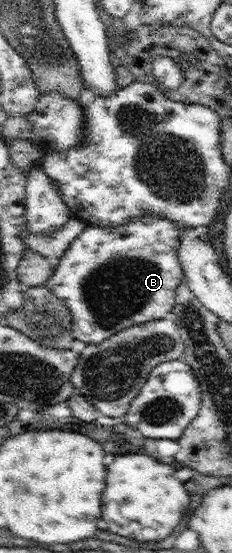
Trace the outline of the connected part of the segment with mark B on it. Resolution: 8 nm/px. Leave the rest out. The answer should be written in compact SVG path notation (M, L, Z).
M143 213L141 217L135 217L132 221L127 221L125 224L118 224L115 227L90 227L87 226L83 232L69 244L67 250L60 256L61 261L55 267L54 273L43 284L57 298L60 298L70 310L73 317L72 331L74 337L87 345L94 345L103 342L106 338L113 336L115 333L120 333L126 328L133 327L145 322L156 321L171 315L175 304L175 293L177 285L184 280L183 269L181 268L180 257L178 256L178 246L180 241L179 227L169 219L164 219L162 216L155 213Z

